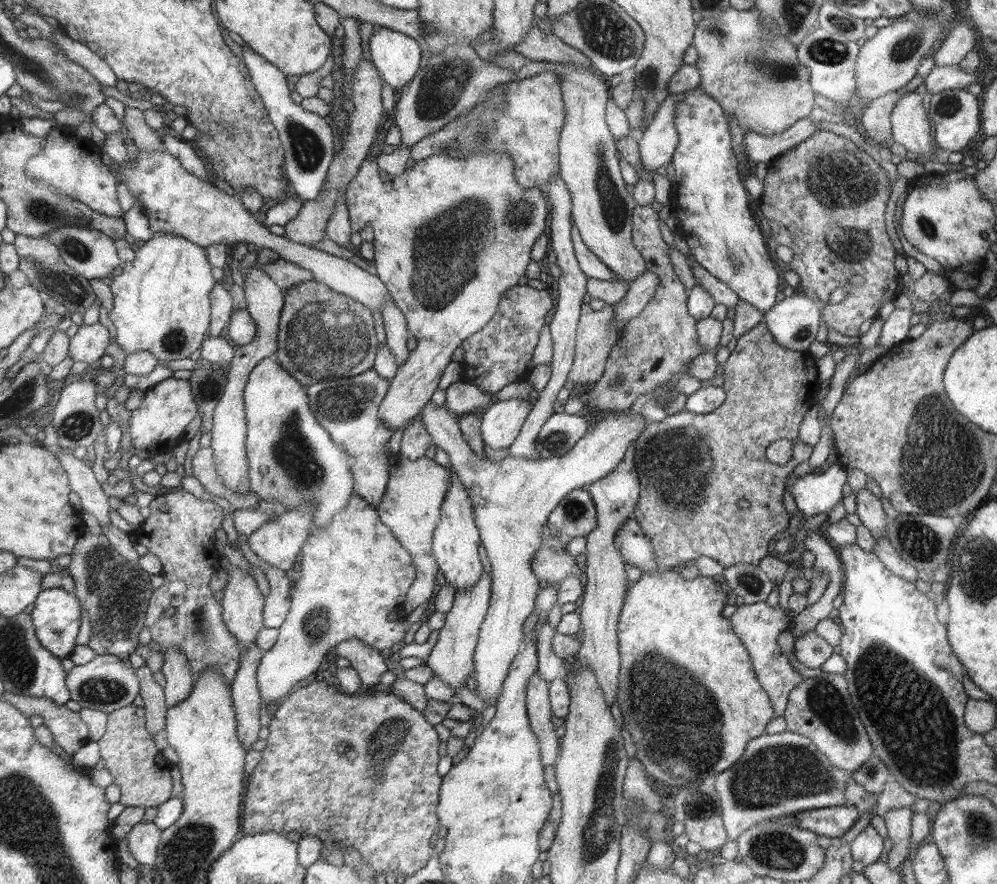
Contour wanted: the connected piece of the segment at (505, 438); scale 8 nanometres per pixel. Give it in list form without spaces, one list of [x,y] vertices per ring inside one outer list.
[[[520,398],[495,402],[481,418],[485,444],[495,449],[509,448],[519,438],[532,407],[533,401]]]

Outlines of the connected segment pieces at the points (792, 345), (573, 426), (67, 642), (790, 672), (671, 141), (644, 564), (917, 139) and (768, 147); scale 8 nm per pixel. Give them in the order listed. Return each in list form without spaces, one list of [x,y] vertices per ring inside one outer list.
[[[795,293],[775,304],[763,314],[763,321],[775,340],[784,348],[803,351],[818,336],[820,311],[818,305],[804,293]]]
[[[554,413],[539,432],[536,447],[540,459],[561,457],[574,450],[576,443],[588,434],[588,422],[582,414]]]
[[[65,588],[44,590],[33,610],[37,633],[43,645],[61,659],[71,657],[79,645],[84,611],[85,606],[76,592],[70,592]]]
[[[762,602],[741,605],[729,618],[732,620],[732,625],[735,626],[739,640],[743,641],[751,655],[759,683],[763,685],[767,695],[771,697],[771,703],[775,704],[777,716],[782,716],[785,713],[791,690],[805,679],[792,667],[788,657],[782,653],[782,649],[777,643],[778,635],[790,629],[791,626],[792,618],[788,618],[786,615],[780,607],[772,607],[768,603]]]
[[[672,94],[664,100],[651,118],[647,129],[638,138],[640,162],[643,168],[656,172],[674,159],[680,138],[676,127],[676,108],[683,94]]]
[[[634,518],[628,519],[622,528],[616,533],[614,546],[632,567],[636,567],[644,573],[662,572],[656,564],[656,554],[652,541],[644,534],[640,524]]]
[[[922,89],[900,97],[892,109],[890,122],[892,143],[900,144],[925,160],[933,153],[932,120],[928,119],[922,100]]]
[[[809,117],[803,118],[776,136],[764,136],[758,132],[748,131],[744,136],[744,150],[747,150],[748,162],[753,166],[759,162],[769,164],[814,135],[815,124],[816,121],[810,120]]]

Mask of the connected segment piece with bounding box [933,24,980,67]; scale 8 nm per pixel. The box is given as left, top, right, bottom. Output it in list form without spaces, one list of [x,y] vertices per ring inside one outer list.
[[[958,24],[952,34],[948,32],[948,39],[940,45],[940,49],[933,54],[935,67],[960,65],[970,52],[976,50],[974,46],[980,42],[975,30],[970,30],[966,24]]]

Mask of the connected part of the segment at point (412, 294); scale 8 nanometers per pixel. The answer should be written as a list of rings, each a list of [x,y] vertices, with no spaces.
[[[496,152],[472,153],[447,153],[436,154],[430,158],[415,163],[412,169],[407,169],[401,176],[392,176],[390,181],[382,180],[378,174],[379,164],[370,158],[359,168],[358,175],[348,183],[345,190],[345,199],[349,215],[351,216],[351,229],[354,232],[370,224],[374,230],[375,255],[374,262],[377,268],[377,277],[383,282],[388,290],[388,294],[394,299],[398,308],[405,314],[407,320],[407,331],[417,340],[417,345],[408,358],[397,368],[396,376],[391,380],[391,387],[388,389],[386,398],[382,401],[379,410],[379,419],[387,424],[392,430],[397,430],[407,424],[415,416],[421,414],[428,402],[431,402],[432,395],[435,394],[440,384],[440,378],[446,370],[446,366],[452,362],[452,355],[456,348],[460,347],[468,338],[480,332],[487,323],[494,318],[496,311],[499,310],[500,301],[512,286],[517,286],[524,274],[525,268],[530,264],[530,252],[532,252],[535,242],[543,235],[546,230],[546,220],[550,216],[548,202],[545,198],[545,191],[538,187],[531,189],[524,188],[515,177],[515,162],[506,154],[496,154]]]

